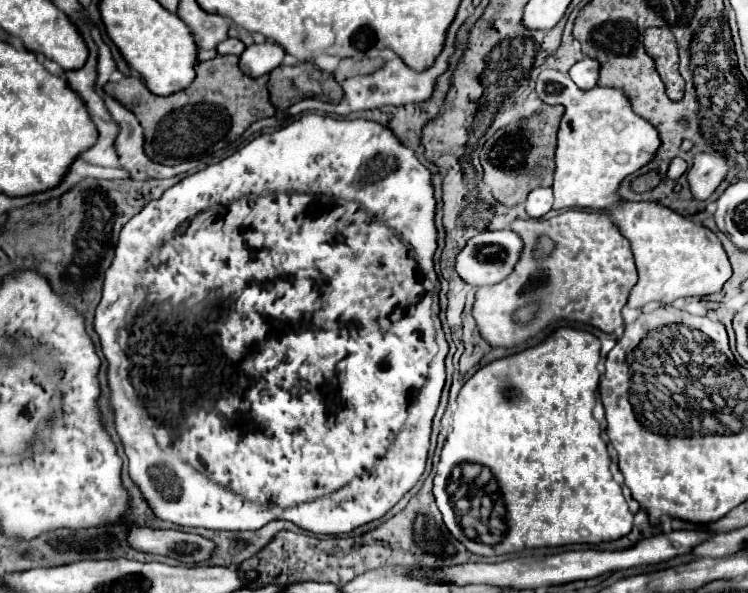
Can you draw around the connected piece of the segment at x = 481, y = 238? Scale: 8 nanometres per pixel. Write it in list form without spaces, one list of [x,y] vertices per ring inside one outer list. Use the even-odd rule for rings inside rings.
[[[510,229],[484,231],[484,233],[472,237],[472,241],[468,241],[468,245],[458,253],[458,261],[456,261],[458,275],[474,287],[500,283],[502,279],[506,279],[512,273],[514,265],[520,261],[520,253],[524,249],[524,241],[520,241],[520,239],[522,237],[518,237],[518,233],[512,233]]]

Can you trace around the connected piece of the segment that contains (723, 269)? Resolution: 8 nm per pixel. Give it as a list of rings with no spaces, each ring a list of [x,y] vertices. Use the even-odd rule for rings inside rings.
[[[626,201],[618,205],[610,217],[630,239],[636,259],[638,285],[634,285],[630,293],[630,307],[644,307],[650,301],[672,303],[678,297],[712,295],[718,293],[732,275],[730,261],[716,233],[664,205]]]

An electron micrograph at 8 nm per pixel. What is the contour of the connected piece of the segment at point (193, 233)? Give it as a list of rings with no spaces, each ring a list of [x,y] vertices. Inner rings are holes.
[[[310,113],[310,115],[302,115],[302,117],[300,117],[300,119],[296,119],[296,121],[294,121],[294,123],[290,123],[290,125],[286,125],[286,127],[284,127],[284,129],[278,129],[278,131],[274,131],[274,133],[262,133],[262,135],[258,135],[258,137],[256,137],[256,139],[252,139],[252,141],[250,141],[250,143],[248,143],[248,145],[246,145],[246,147],[242,147],[242,149],[238,149],[238,151],[236,151],[236,153],[234,153],[234,155],[230,155],[230,157],[226,157],[226,159],[222,159],[222,161],[220,161],[220,163],[214,163],[214,165],[208,165],[208,167],[206,167],[206,169],[202,169],[202,171],[198,171],[198,173],[192,173],[192,175],[188,175],[188,177],[184,177],[184,179],[182,179],[182,181],[178,181],[178,183],[176,183],[176,185],[174,185],[174,187],[170,187],[170,189],[168,189],[168,191],[164,191],[164,195],[162,195],[162,197],[160,197],[160,199],[154,199],[154,201],[150,201],[150,203],[148,203],[148,205],[146,205],[146,207],[144,207],[144,209],[142,209],[142,211],[140,211],[140,213],[138,213],[138,215],[134,215],[134,217],[132,217],[132,219],[130,219],[130,221],[128,221],[128,223],[126,223],[126,225],[124,225],[124,229],[122,229],[122,231],[120,231],[120,239],[118,239],[118,245],[116,245],[116,255],[114,255],[114,261],[112,261],[112,265],[110,265],[110,267],[108,267],[108,269],[106,269],[106,277],[104,277],[104,287],[102,287],[102,301],[100,301],[100,303],[98,303],[98,307],[96,307],[96,317],[94,317],[94,329],[96,329],[96,333],[98,333],[98,337],[100,337],[100,343],[102,343],[102,353],[104,353],[104,357],[106,357],[106,359],[108,359],[108,385],[110,385],[110,407],[112,407],[112,413],[114,413],[114,425],[116,425],[116,433],[118,433],[118,437],[120,437],[120,441],[122,441],[122,445],[124,445],[124,451],[126,451],[126,457],[128,457],[128,461],[130,461],[130,479],[132,479],[132,481],[134,481],[134,483],[136,483],[136,485],[138,485],[138,489],[140,489],[140,491],[142,491],[142,495],[144,495],[144,499],[146,499],[146,503],[148,503],[148,507],[150,507],[150,509],[152,509],[152,513],[154,513],[154,515],[156,515],[156,517],[158,517],[158,519],[162,519],[162,521],[170,521],[170,523],[174,523],[174,525],[182,525],[182,527],[204,527],[204,529],[228,529],[228,531],[248,531],[248,529],[252,529],[252,531],[254,531],[254,529],[256,529],[256,525],[260,525],[260,527],[264,527],[264,525],[266,525],[266,523],[270,523],[270,521],[274,521],[274,519],[286,519],[286,521],[292,521],[292,523],[294,523],[294,525],[298,525],[298,527],[300,527],[300,529],[306,529],[306,531],[312,531],[312,533],[316,533],[316,535],[346,535],[346,533],[350,533],[350,531],[352,531],[352,529],[356,529],[356,527],[360,527],[360,525],[366,525],[366,523],[370,523],[370,521],[376,521],[376,519],[382,519],[382,517],[384,517],[384,515],[386,515],[386,513],[388,513],[388,511],[390,511],[390,509],[392,509],[392,507],[394,507],[394,505],[396,505],[396,503],[398,503],[398,501],[400,501],[400,499],[402,499],[402,497],[404,497],[404,495],[406,495],[406,493],[408,493],[408,491],[410,491],[410,489],[412,489],[412,487],[414,487],[414,485],[416,485],[416,481],[418,481],[418,479],[420,479],[420,477],[422,477],[422,473],[424,473],[424,467],[426,467],[426,457],[428,457],[428,447],[430,447],[430,433],[432,433],[432,419],[434,419],[434,415],[436,415],[436,409],[438,409],[438,401],[440,401],[440,393],[442,393],[442,387],[444,387],[444,381],[446,381],[446,371],[444,371],[444,359],[446,359],[446,355],[448,355],[448,341],[446,341],[446,337],[444,337],[444,329],[442,329],[442,323],[440,323],[440,317],[438,317],[438,313],[440,313],[440,307],[438,307],[438,291],[440,291],[440,281],[438,281],[438,275],[436,275],[436,269],[434,269],[434,253],[436,253],[436,249],[438,249],[438,229],[436,229],[436,223],[434,223],[434,215],[436,215],[436,199],[434,199],[434,185],[432,185],[432,173],[430,173],[430,171],[428,171],[428,169],[426,169],[426,167],[424,167],[424,165],[422,165],[422,163],[420,163],[420,161],[418,161],[418,157],[416,157],[416,153],[414,153],[414,151],[412,151],[412,149],[410,149],[410,147],[406,147],[406,145],[404,145],[404,143],[400,143],[400,141],[398,141],[398,137],[396,137],[396,135],[394,135],[394,133],[392,133],[392,131],[390,131],[390,129],[388,129],[388,127],[384,127],[384,125],[380,125],[380,123],[376,123],[376,121],[368,121],[368,119],[332,119],[332,117],[328,117],[328,115],[316,115],[316,113]],[[320,189],[330,189],[330,195],[326,195],[326,193],[320,193]],[[434,289],[436,289],[436,319],[434,319],[434,313],[432,313],[432,303],[434,303]],[[190,389],[202,389],[202,391],[204,391],[204,389],[206,389],[206,391],[208,391],[208,401],[206,401],[206,405],[204,405],[204,401],[202,401],[202,405],[196,405],[196,407],[198,407],[198,409],[204,409],[204,411],[208,411],[208,413],[196,413],[196,417],[192,417],[192,421],[186,421],[186,422],[188,422],[188,429],[184,429],[184,433],[180,433],[180,437],[176,437],[176,439],[172,439],[172,437],[168,437],[168,433],[162,433],[162,429],[156,429],[156,425],[152,425],[152,423],[180,423],[180,421],[182,421],[182,419],[180,419],[180,415],[186,415],[186,417],[188,417],[188,391],[190,391]]]

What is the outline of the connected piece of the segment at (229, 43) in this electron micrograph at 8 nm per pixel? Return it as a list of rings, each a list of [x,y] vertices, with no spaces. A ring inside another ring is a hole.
[[[226,39],[226,41],[222,41],[222,43],[216,47],[216,51],[218,51],[220,55],[228,55],[228,53],[232,53],[232,55],[242,55],[244,49],[246,49],[246,45],[244,45],[240,39]]]

